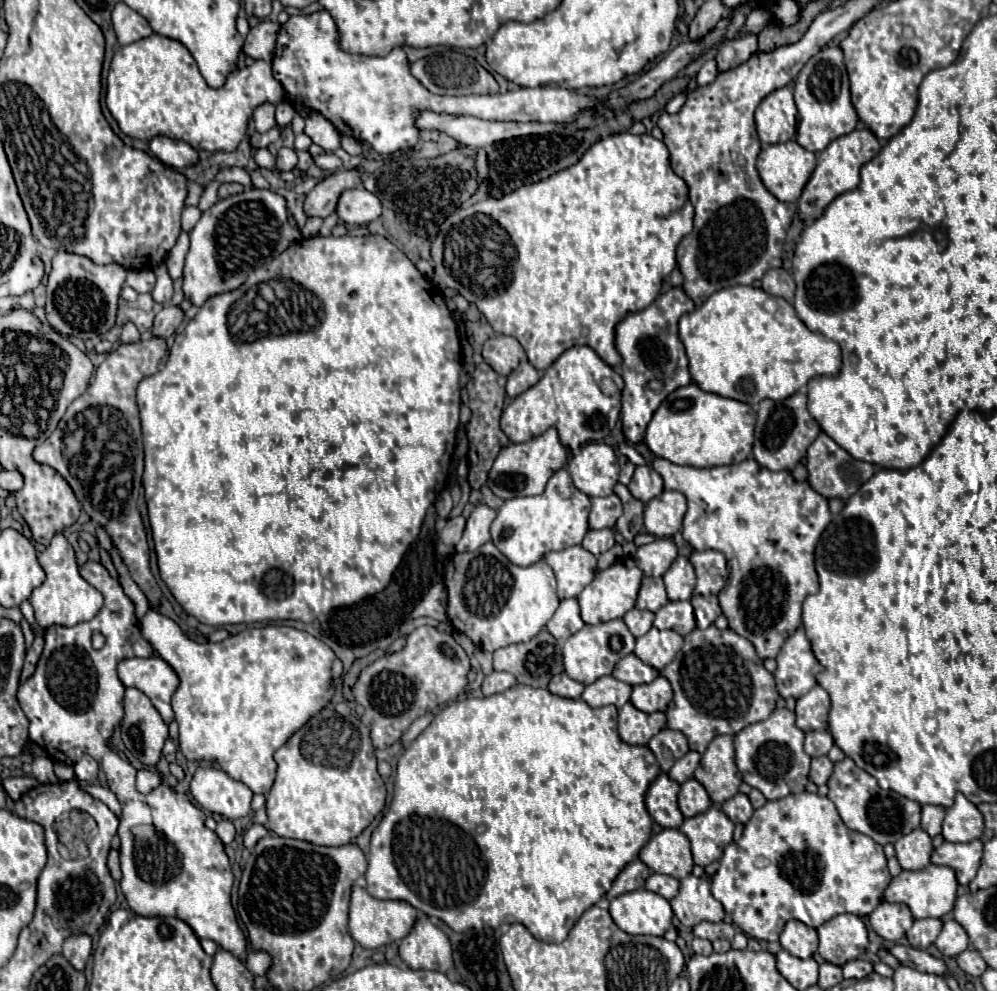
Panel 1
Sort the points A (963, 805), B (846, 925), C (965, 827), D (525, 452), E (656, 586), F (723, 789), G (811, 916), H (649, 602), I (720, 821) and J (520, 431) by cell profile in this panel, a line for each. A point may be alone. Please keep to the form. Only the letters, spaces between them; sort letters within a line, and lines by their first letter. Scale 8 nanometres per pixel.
A C
B
D
E H
F
G
I
J

